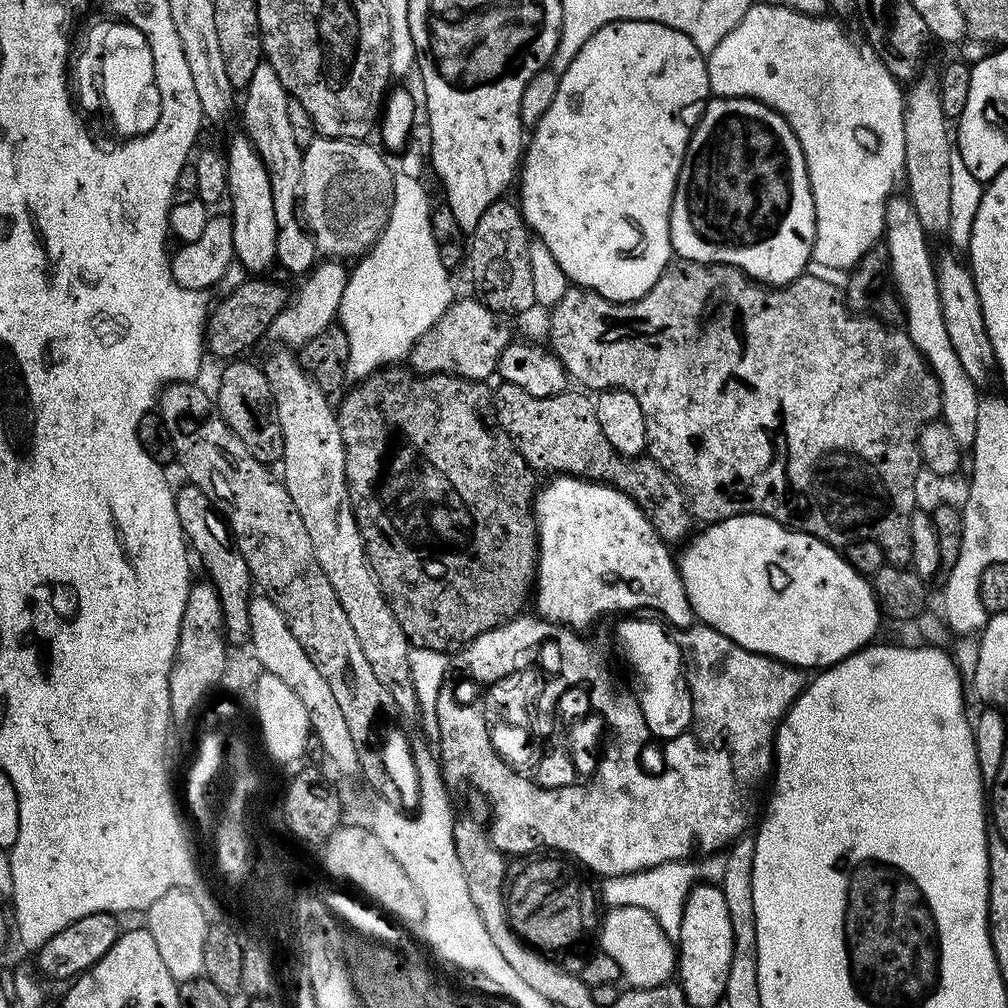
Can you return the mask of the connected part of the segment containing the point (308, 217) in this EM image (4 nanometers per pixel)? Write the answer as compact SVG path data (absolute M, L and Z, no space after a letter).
M320 136L314 142L310 142L310 146L306 149L303 149L304 157L302 158L302 182L300 183L300 199L298 201L299 207L302 209L302 220L306 225L309 232L311 232L312 237L316 239L316 251L321 257L324 258L345 258L344 256L353 256L353 258L359 258L364 255L364 253L371 250L374 245L376 245L376 239L382 234L382 230L386 226L386 222L390 218L390 210L392 209L392 203L394 202L394 182L392 181L394 175L394 168L391 168L390 165L384 161L384 156L375 148L374 145L368 144L372 142L365 142L364 140L336 140L333 136Z

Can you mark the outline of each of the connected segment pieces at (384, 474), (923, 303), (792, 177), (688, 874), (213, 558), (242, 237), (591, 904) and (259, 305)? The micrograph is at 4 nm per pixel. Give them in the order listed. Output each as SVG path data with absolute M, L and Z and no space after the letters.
M385 366L351 386L352 389L349 387L343 393L345 396L340 408L338 404L338 419L346 450L346 482L350 490L350 502L364 539L370 566L394 618L398 618L398 626L402 626L402 634L406 634L412 648L459 653L484 631L490 631L521 615L525 611L524 603L528 595L533 595L540 558L540 534L532 488L533 469L528 467L506 430L502 430L496 417L494 392L491 387L487 388L487 383L453 376L444 370L421 374L408 366Z
M896 194L889 200L884 211L886 231L882 237L888 249L888 268L894 291L904 309L903 327L909 338L918 346L922 358L931 368L940 383L942 406L940 416L946 426L950 426L950 434L958 441L962 450L971 449L974 434L978 430L978 402L982 398L978 386L962 370L962 362L958 362L958 354L954 354L954 345L946 334L946 322L942 320L942 302L938 302L938 284L934 255L928 250L929 233L924 231L922 222L918 222L918 214L914 214L914 206L907 195Z
M712 98L703 105L703 108L704 113L701 114L700 121L697 122L696 128L694 124L691 129L688 149L684 155L684 165L680 168L676 179L676 189L670 210L670 238L673 253L682 260L693 260L703 264L729 264L740 268L753 280L769 286L779 286L797 280L799 276L805 275L807 268L804 267L812 260L812 243L816 237L816 207L808 181L806 158L802 154L802 146L794 130L790 130L786 118L782 118L772 108L767 108L765 104L760 104L756 100Z
M704 854L699 858L687 860L667 860L653 868L647 868L625 876L609 876L603 881L602 900L608 903L609 909L622 906L638 906L654 914L658 926L673 942L679 941L682 914L692 889L701 882L719 882L722 874L726 874L726 855Z
M184 482L181 488L175 489L178 522L184 531L184 538L189 549L200 559L207 579L214 586L218 594L218 602L222 602L222 622L224 623L224 638L229 645L244 646L249 643L250 630L250 602L254 595L254 581L250 570L246 566L246 558L242 558L236 544L232 541L232 534L224 517L217 512L216 507L202 494L198 486Z
M237 134L228 144L227 203L232 203L232 237L234 238L235 259L248 274L264 274L268 267L276 264L276 235L278 222L274 218L274 194L270 194L270 178L262 158L248 137Z
M548 850L529 851L527 854L513 859L507 865L504 881L504 905L508 911L508 925L528 947L535 950L546 950L544 948L571 949L573 947L571 944L586 939L591 932L593 935L602 920L602 912L596 909L596 900L598 904L597 889L596 892L592 889L592 884L587 878L589 879L579 863L573 862L563 855L553 854Z
M248 278L245 284L228 292L211 305L206 325L206 348L209 353L224 358L236 358L252 348L271 329L274 318L290 302L290 292L268 278Z

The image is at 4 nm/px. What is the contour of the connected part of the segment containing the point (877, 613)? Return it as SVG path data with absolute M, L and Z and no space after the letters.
M735 516L707 525L703 530L683 545L684 553L678 556L686 598L699 623L726 634L726 638L746 650L773 656L799 670L830 668L877 639L882 613L869 577L850 566L833 545L785 528L769 516Z

